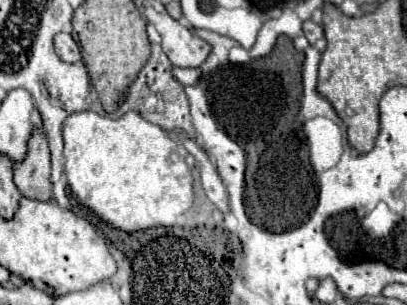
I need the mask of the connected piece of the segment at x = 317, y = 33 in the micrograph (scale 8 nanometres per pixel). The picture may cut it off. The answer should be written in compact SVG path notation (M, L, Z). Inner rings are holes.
M305 21L303 31L305 31L305 37L307 37L307 41L309 41L311 45L313 45L317 39L323 37L323 27L317 25L317 23L313 23L313 21Z

